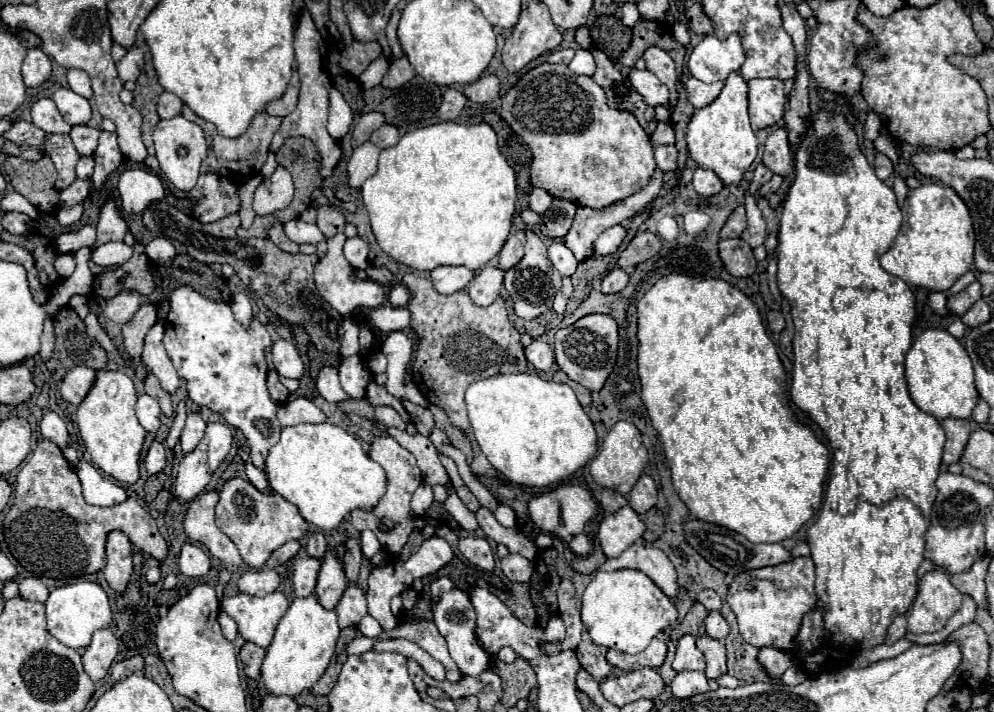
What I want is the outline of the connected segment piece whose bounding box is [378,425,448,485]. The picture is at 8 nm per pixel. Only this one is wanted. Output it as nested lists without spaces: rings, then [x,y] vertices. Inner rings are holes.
[[[378,425],[380,431],[392,435],[404,449],[408,449],[416,461],[418,461],[418,467],[424,475],[424,481],[430,483],[430,485],[446,485],[448,483],[448,473],[446,469],[442,467],[440,459],[438,459],[438,451],[436,447],[428,441],[428,437],[416,433],[416,435],[410,435],[406,431],[400,431],[400,429],[384,429],[382,425]]]

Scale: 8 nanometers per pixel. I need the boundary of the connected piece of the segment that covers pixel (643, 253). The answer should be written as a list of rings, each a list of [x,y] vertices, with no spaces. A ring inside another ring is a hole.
[[[644,231],[644,233],[636,233],[636,237],[628,243],[628,247],[620,253],[618,257],[618,265],[622,269],[630,267],[630,265],[638,265],[646,259],[650,259],[652,255],[656,255],[660,251],[662,243],[658,239],[658,235]]]

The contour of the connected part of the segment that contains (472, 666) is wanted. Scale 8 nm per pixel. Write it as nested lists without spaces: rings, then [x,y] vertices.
[[[452,589],[452,591],[444,593],[440,597],[440,601],[432,603],[432,613],[434,613],[434,623],[440,631],[440,635],[446,639],[450,657],[456,661],[458,669],[470,677],[478,677],[482,671],[486,671],[490,665],[490,655],[482,647],[478,647],[478,643],[476,643],[476,637],[474,637],[476,615],[474,615],[474,607],[470,603],[470,597],[460,589]]]

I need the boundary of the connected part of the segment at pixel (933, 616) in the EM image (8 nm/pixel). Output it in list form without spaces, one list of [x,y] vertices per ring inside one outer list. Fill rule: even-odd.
[[[942,569],[928,571],[918,583],[918,595],[908,611],[910,633],[940,631],[946,621],[960,609],[962,593],[952,585]]]

